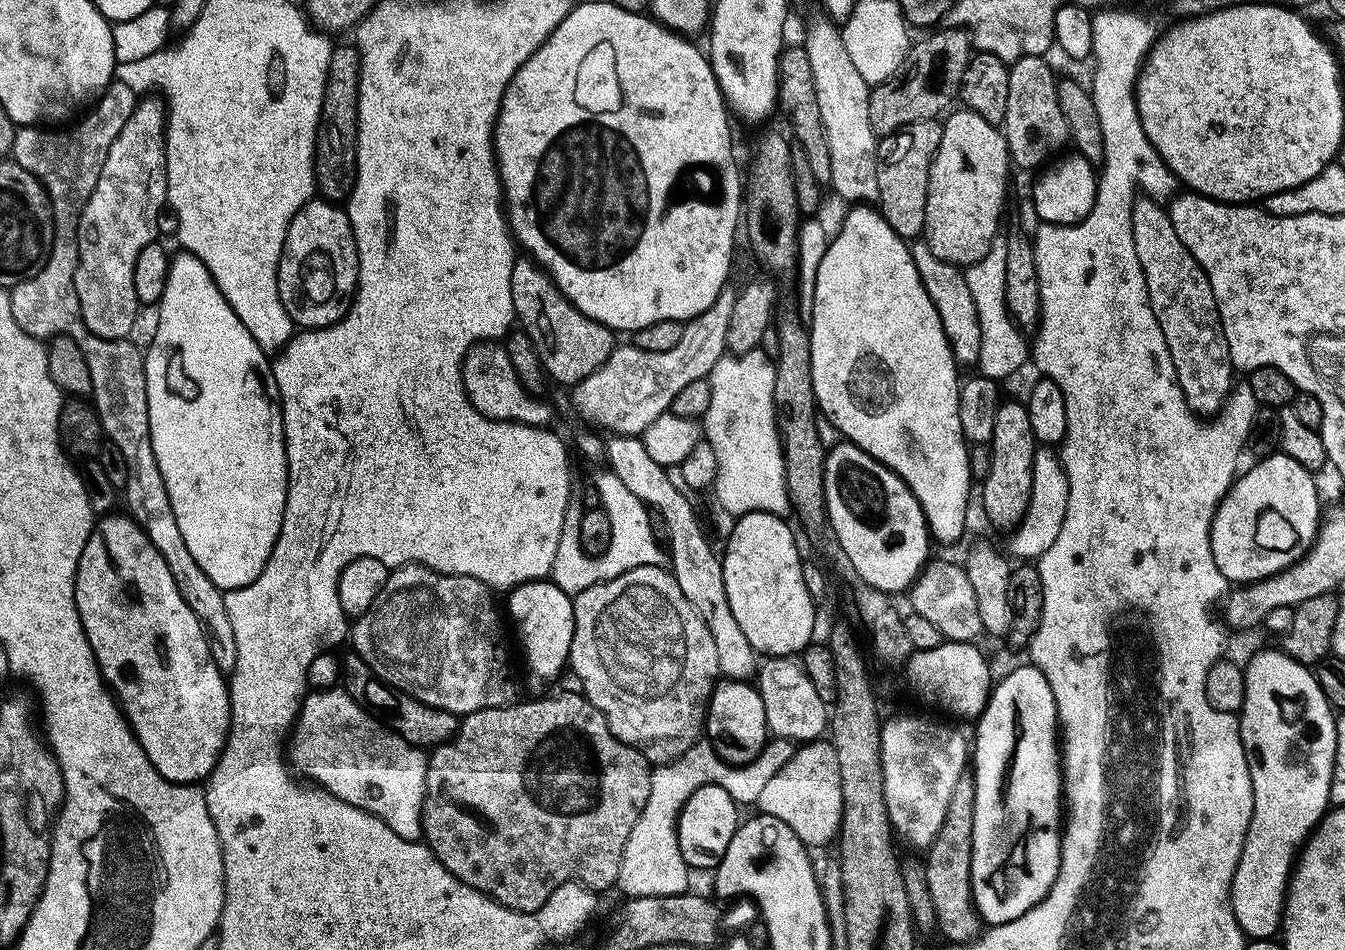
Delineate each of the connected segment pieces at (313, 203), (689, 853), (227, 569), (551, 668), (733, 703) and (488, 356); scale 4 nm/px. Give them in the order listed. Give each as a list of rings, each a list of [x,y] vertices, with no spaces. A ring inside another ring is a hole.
[[[313,198],[290,222],[280,259],[280,297],[300,330],[329,328],[348,316],[360,286],[360,255],[347,211],[339,204]]]
[[[707,784],[686,802],[678,822],[678,842],[682,850],[682,858],[689,869],[709,868],[715,870],[726,858],[726,850],[730,850],[730,842],[734,842],[734,834],[738,834],[742,823],[741,805],[724,789],[723,784]]]
[[[180,250],[177,253],[172,256],[166,290],[158,305],[160,325],[157,326],[156,337],[153,338],[152,345],[146,348],[144,357],[150,406],[150,434],[154,458],[158,458],[158,470],[162,470],[162,478],[166,478],[166,490],[174,506],[174,518],[178,518],[178,530],[182,530],[182,547],[192,555],[193,562],[204,571],[205,578],[214,587],[220,588],[221,593],[233,592],[250,586],[260,577],[262,570],[266,570],[280,537],[288,501],[288,447],[284,441],[284,418],[279,403],[273,397],[272,400],[268,397],[268,392],[264,389],[264,380],[260,377],[260,367],[266,360],[266,353],[258,346],[258,342],[254,342],[250,330],[242,326],[238,314],[234,314],[230,302],[226,302],[222,290],[206,270],[204,263],[189,252]]]
[[[535,580],[533,584],[513,588],[507,600],[506,612],[510,620],[512,615],[512,620],[516,623],[516,632],[520,635],[520,644],[524,647],[524,656],[528,659],[528,668],[532,671],[533,678],[542,682],[556,679],[563,670],[565,672],[571,661],[576,629],[573,597],[566,595],[550,580]]]
[[[727,678],[717,683],[708,707],[706,738],[712,744],[718,758],[722,758],[734,768],[752,764],[758,757],[765,755],[764,747],[767,746],[768,740],[770,741],[770,733],[766,722],[766,706],[755,683]]]
[[[485,342],[469,348],[462,369],[464,393],[468,396],[468,401],[472,403],[474,410],[478,410],[478,414],[491,420],[507,424],[525,424],[531,428],[551,429],[552,423],[556,420],[555,410],[546,401],[531,396],[524,389],[511,354],[500,347],[504,346],[496,342]]]

